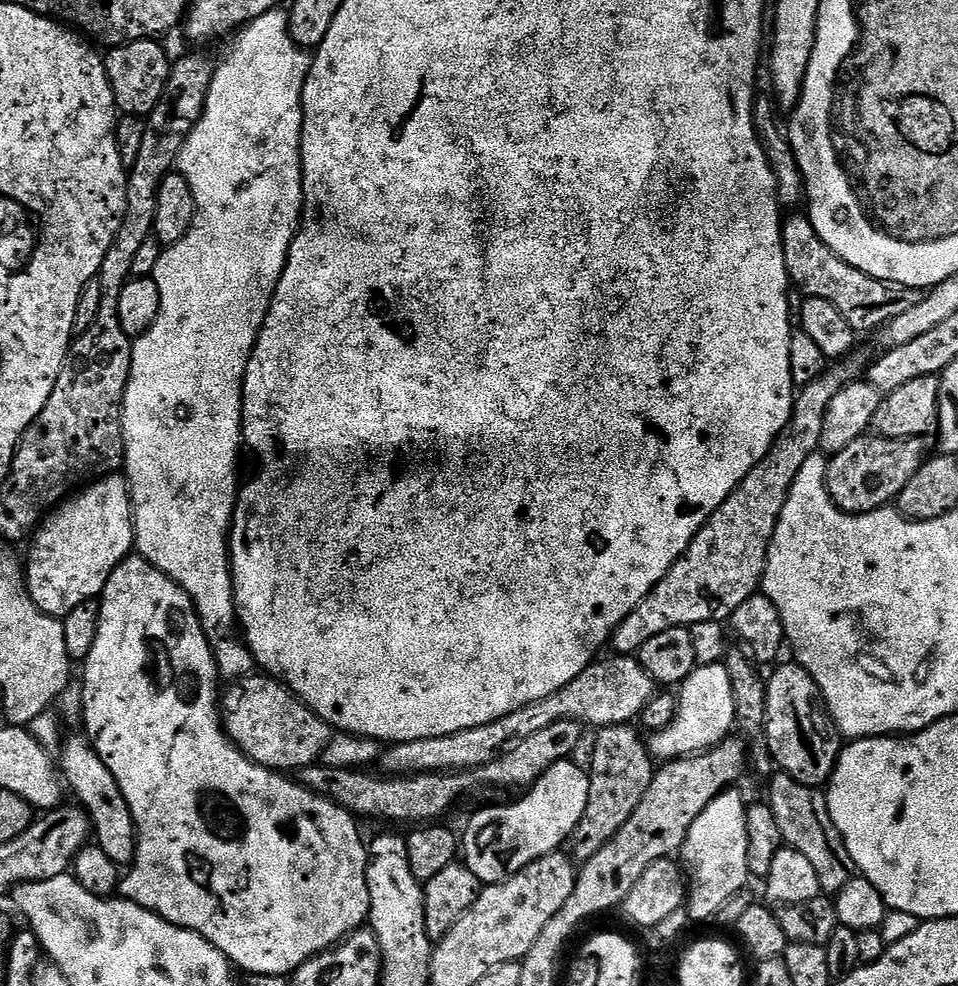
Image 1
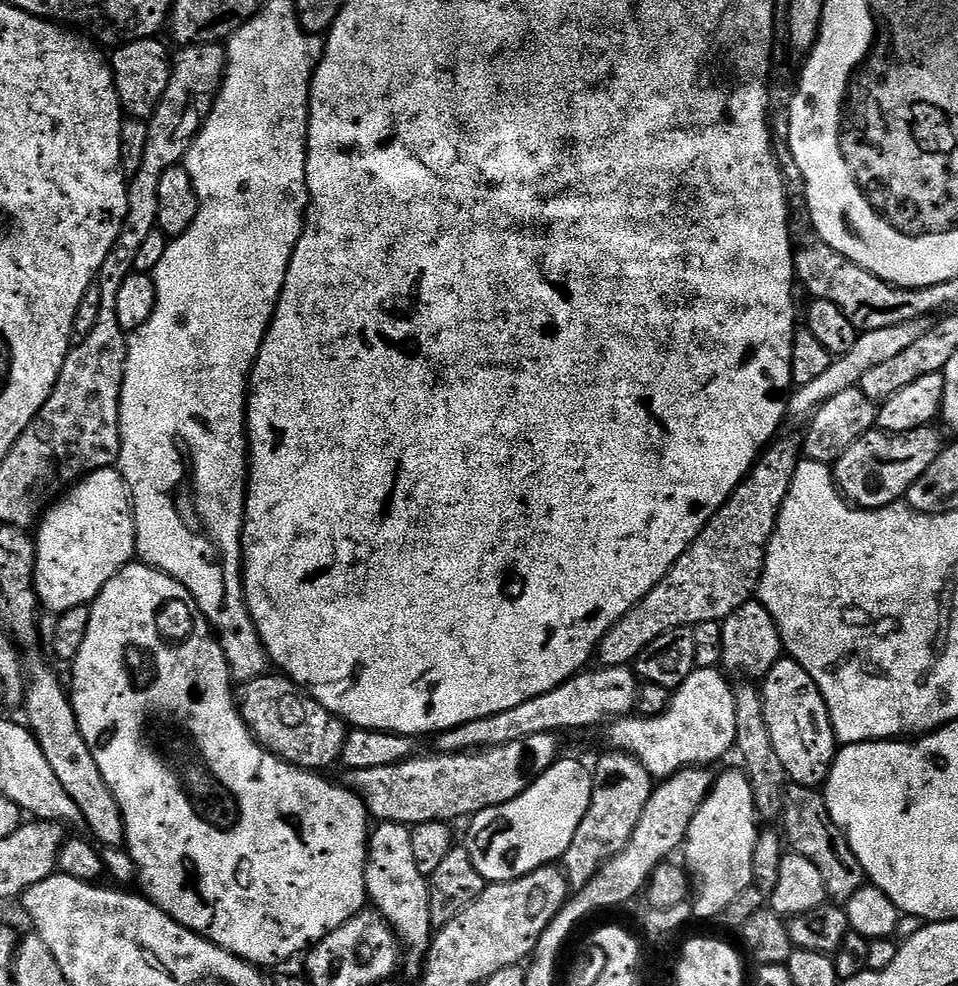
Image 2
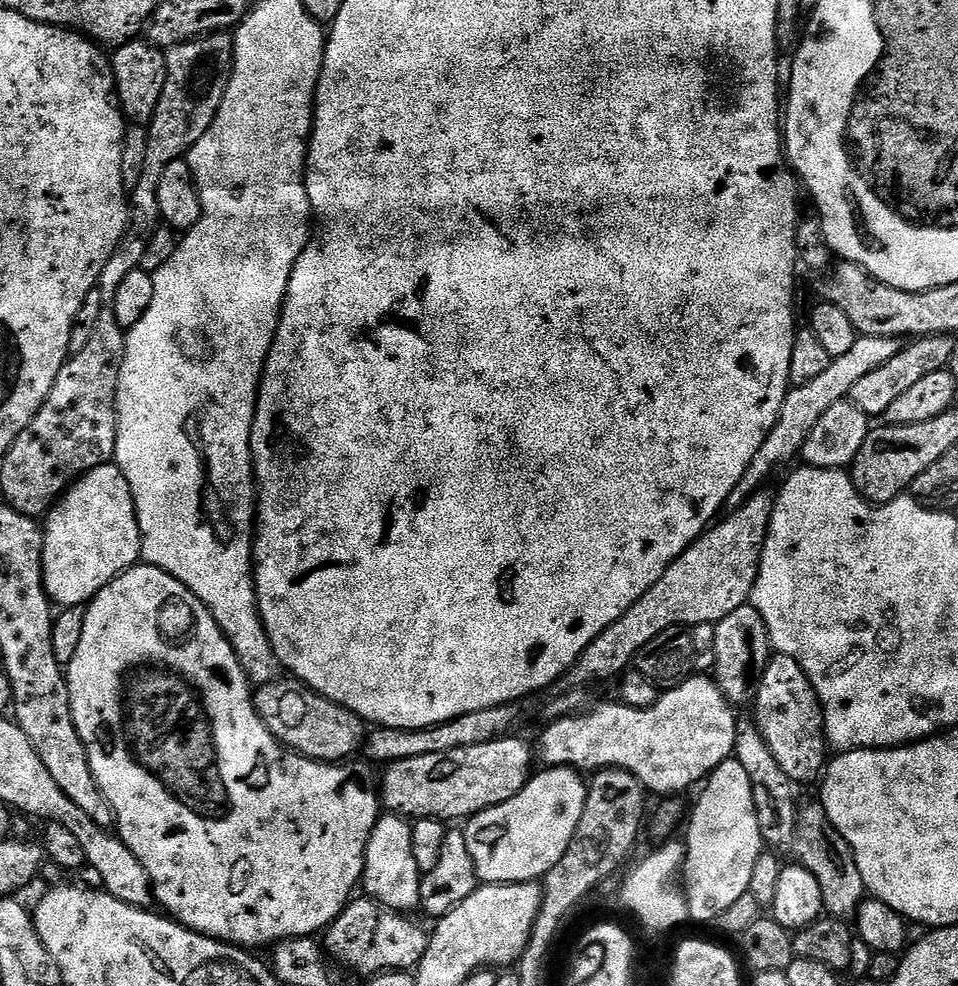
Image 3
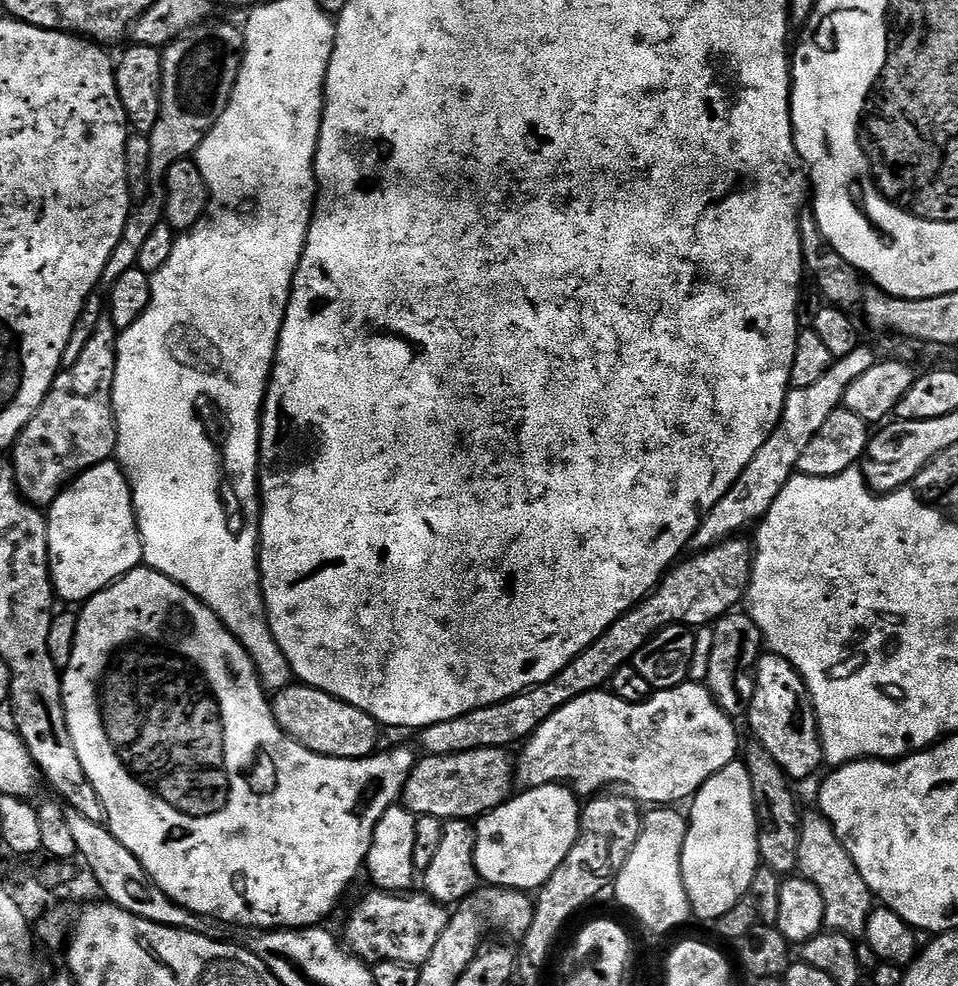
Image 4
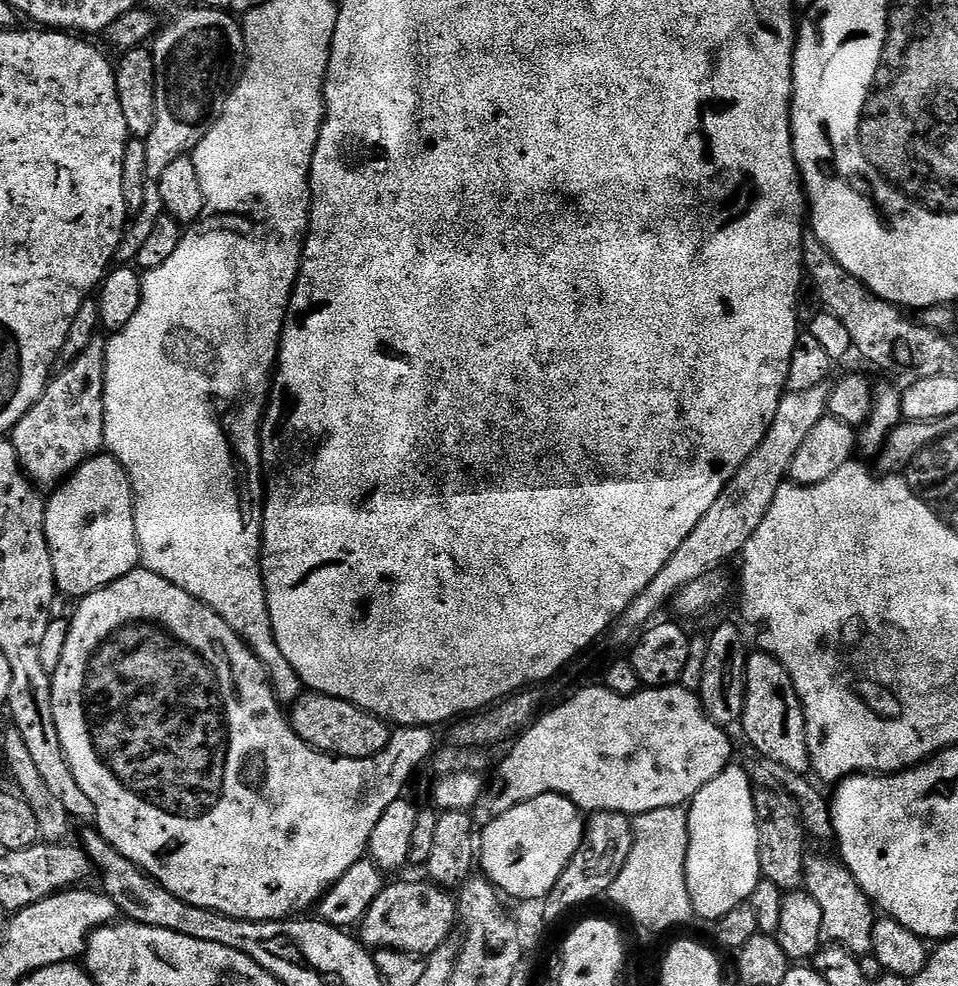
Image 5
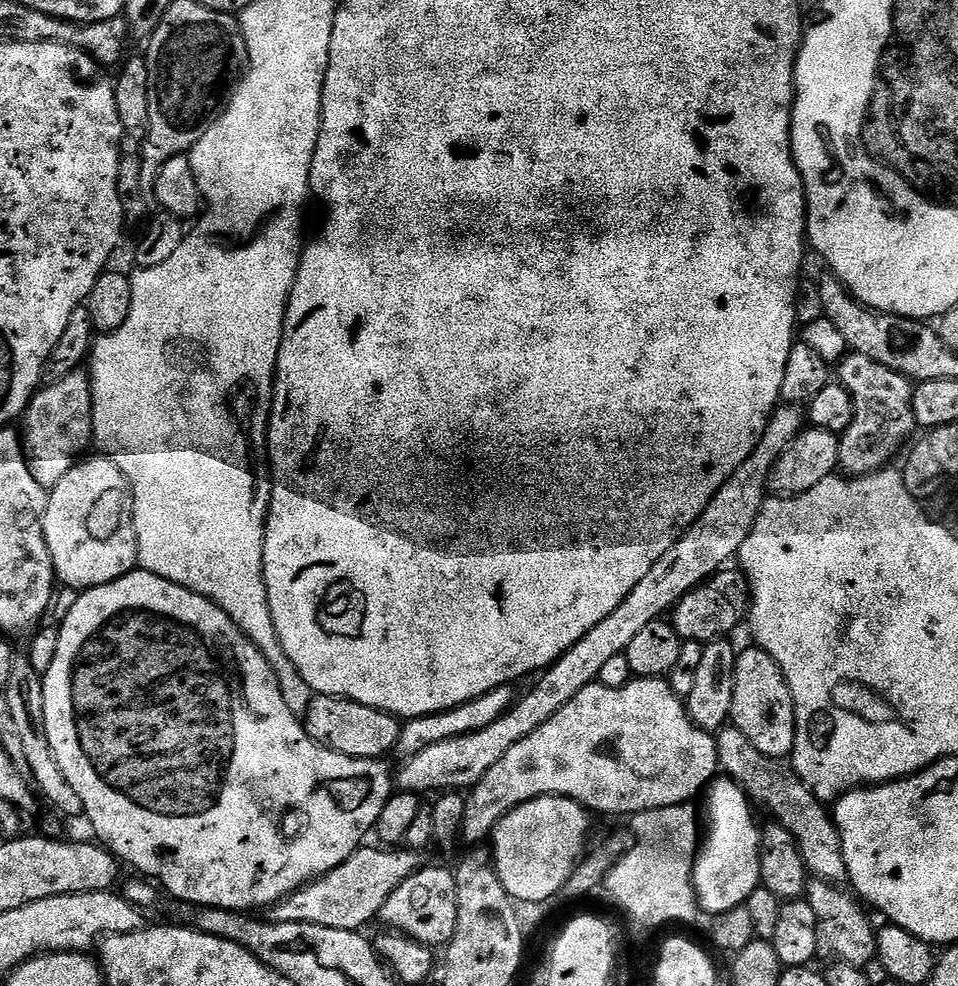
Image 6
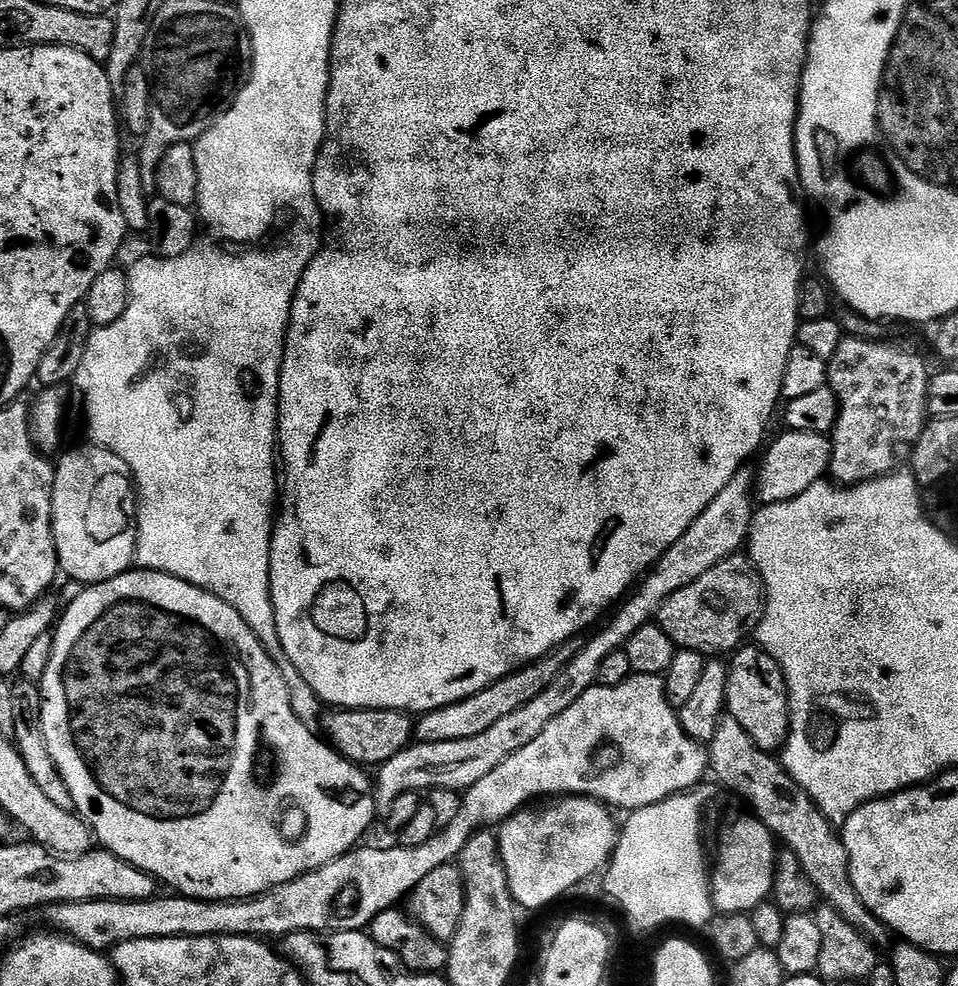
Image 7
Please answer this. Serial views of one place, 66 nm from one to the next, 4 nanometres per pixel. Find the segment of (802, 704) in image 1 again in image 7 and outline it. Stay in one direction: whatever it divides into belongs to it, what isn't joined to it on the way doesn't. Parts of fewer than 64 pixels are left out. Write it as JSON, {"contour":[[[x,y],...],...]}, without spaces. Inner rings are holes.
{"contour":[[[759,646],[743,648],[731,657],[733,660],[728,664],[726,712],[734,717],[742,730],[746,730],[746,734],[750,734],[750,738],[754,738],[762,751],[775,753],[783,749],[788,740],[788,684],[784,680],[784,671],[773,656]]]}

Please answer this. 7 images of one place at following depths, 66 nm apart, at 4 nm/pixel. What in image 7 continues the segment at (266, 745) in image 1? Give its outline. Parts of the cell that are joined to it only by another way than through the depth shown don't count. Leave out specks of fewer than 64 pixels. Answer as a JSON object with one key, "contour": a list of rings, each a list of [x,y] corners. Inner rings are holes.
{"contour":[[[337,708],[323,713],[322,732],[327,743],[351,764],[379,766],[413,743],[414,720],[409,713],[398,710]]]}

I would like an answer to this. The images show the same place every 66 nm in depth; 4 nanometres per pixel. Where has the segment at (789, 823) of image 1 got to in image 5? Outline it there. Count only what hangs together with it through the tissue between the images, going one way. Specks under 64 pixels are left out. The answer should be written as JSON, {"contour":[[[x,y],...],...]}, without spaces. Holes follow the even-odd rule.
{"contour":[[[809,855],[804,861],[803,887],[822,909],[824,940],[830,944],[840,944],[858,958],[869,955],[872,950],[872,931],[878,916],[872,899],[864,893],[862,886],[858,886],[851,870],[839,859]]]}

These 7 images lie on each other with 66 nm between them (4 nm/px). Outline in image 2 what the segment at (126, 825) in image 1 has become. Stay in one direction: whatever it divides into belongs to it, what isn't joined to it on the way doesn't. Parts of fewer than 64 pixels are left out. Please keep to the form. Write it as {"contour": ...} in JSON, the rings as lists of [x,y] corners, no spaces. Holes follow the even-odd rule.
{"contour":[[[32,660],[29,664],[27,661],[22,711],[28,715],[27,727],[42,746],[42,754],[46,754],[46,762],[50,762],[58,782],[62,782],[66,794],[74,798],[74,806],[82,810],[83,827],[92,831],[91,839],[97,845],[104,844],[105,849],[120,848],[125,843],[122,810],[110,786],[106,786],[106,778],[102,778],[102,770],[98,770],[98,762],[94,762],[94,754],[90,754],[86,738],[82,738],[78,730],[76,715],[65,685],[63,688],[59,678],[40,660]]]}

